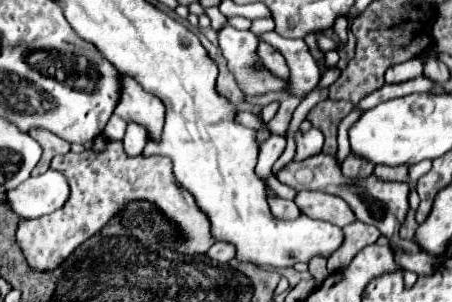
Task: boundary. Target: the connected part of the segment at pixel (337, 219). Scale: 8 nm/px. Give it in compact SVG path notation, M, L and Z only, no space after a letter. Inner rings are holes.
M300 191L296 195L296 205L304 215L308 215L312 219L328 221L338 227L346 227L356 221L354 213L350 211L350 207L344 199L326 195L322 191Z

